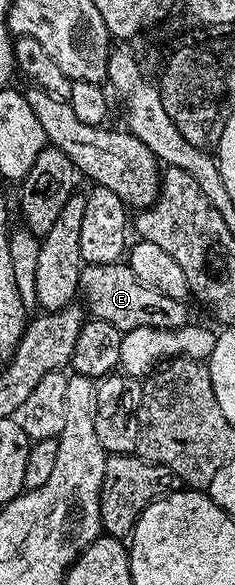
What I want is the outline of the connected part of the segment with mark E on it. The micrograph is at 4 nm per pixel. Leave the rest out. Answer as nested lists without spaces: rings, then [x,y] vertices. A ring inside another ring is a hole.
[[[123,261],[80,266],[78,294],[81,299],[83,295],[83,303],[94,318],[113,325],[120,333],[139,326],[176,326],[184,320],[184,304],[180,300],[165,297],[157,293],[157,289],[142,283]]]

